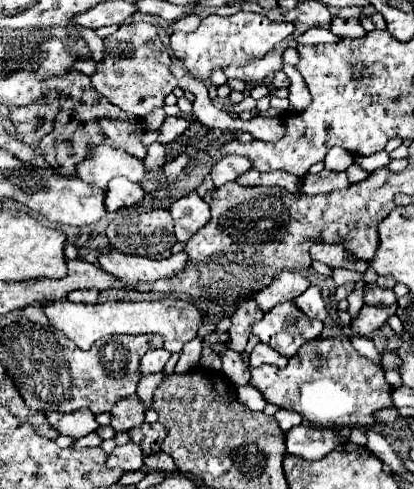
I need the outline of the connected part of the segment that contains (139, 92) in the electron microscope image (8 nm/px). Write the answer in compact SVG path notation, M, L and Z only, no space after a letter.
M145 21L125 23L105 39L105 47L105 61L97 63L97 73L91 77L93 87L135 119L163 107L163 99L177 87L177 79L169 71L171 57L159 39L157 27Z

